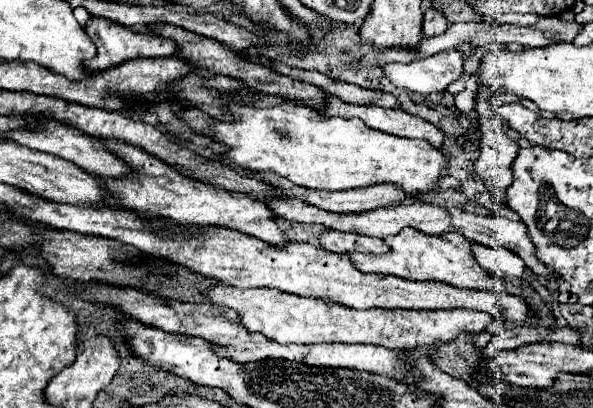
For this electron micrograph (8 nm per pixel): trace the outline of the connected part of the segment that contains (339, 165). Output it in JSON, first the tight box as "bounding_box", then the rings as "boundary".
{"bounding_box":[212,104,450,196],"boundary":[[[282,104],[274,108],[244,106],[240,114],[236,114],[236,122],[216,120],[212,138],[230,148],[224,158],[234,162],[240,168],[248,168],[256,172],[270,170],[280,174],[282,178],[288,178],[296,186],[312,188],[312,190],[328,190],[328,192],[366,188],[374,184],[392,182],[410,196],[426,194],[438,186],[438,180],[442,178],[442,170],[448,168],[448,158],[450,158],[424,140],[398,138],[392,134],[384,134],[380,130],[368,128],[358,118],[322,118],[312,108],[294,106],[294,104]]]}

